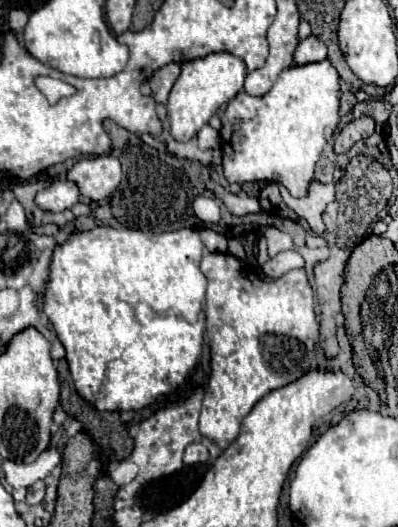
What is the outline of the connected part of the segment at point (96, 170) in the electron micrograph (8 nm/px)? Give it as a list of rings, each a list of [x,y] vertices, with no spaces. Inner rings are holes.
[[[114,156],[82,158],[68,172],[68,180],[76,182],[80,194],[92,202],[106,200],[114,194],[122,180],[122,166]]]

